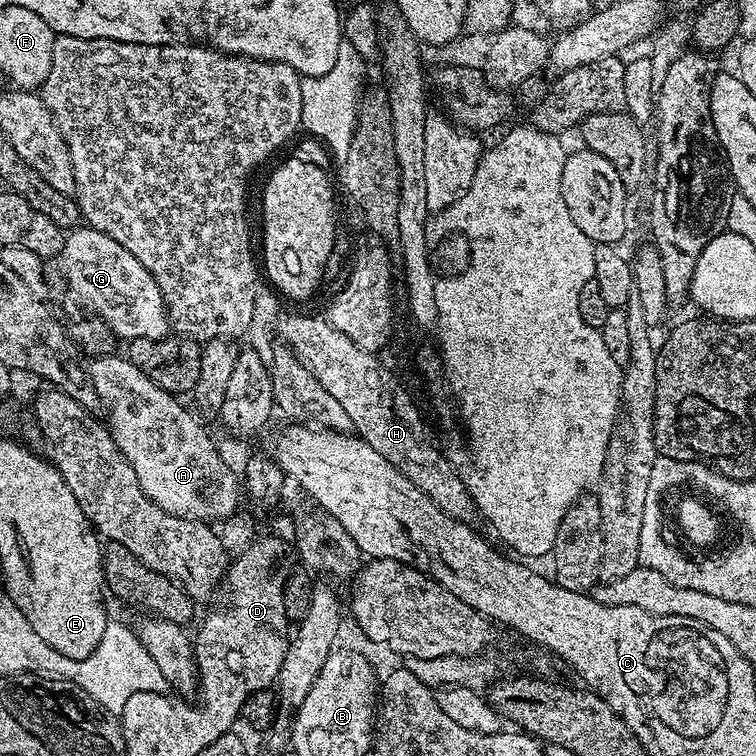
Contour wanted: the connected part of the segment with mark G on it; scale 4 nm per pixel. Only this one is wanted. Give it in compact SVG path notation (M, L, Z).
M77 226L65 235L58 260L59 263L64 263L64 276L68 279L69 286L76 291L75 299L82 302L85 309L100 316L102 322L106 322L106 326L110 326L110 330L121 341L127 342L138 338L162 340L169 335L168 308L164 304L162 290L158 290L158 282L154 282L150 270L146 270L146 266L142 266L142 262L138 262L138 258L134 258L134 254L130 254L126 246L118 246L114 238L98 230Z

